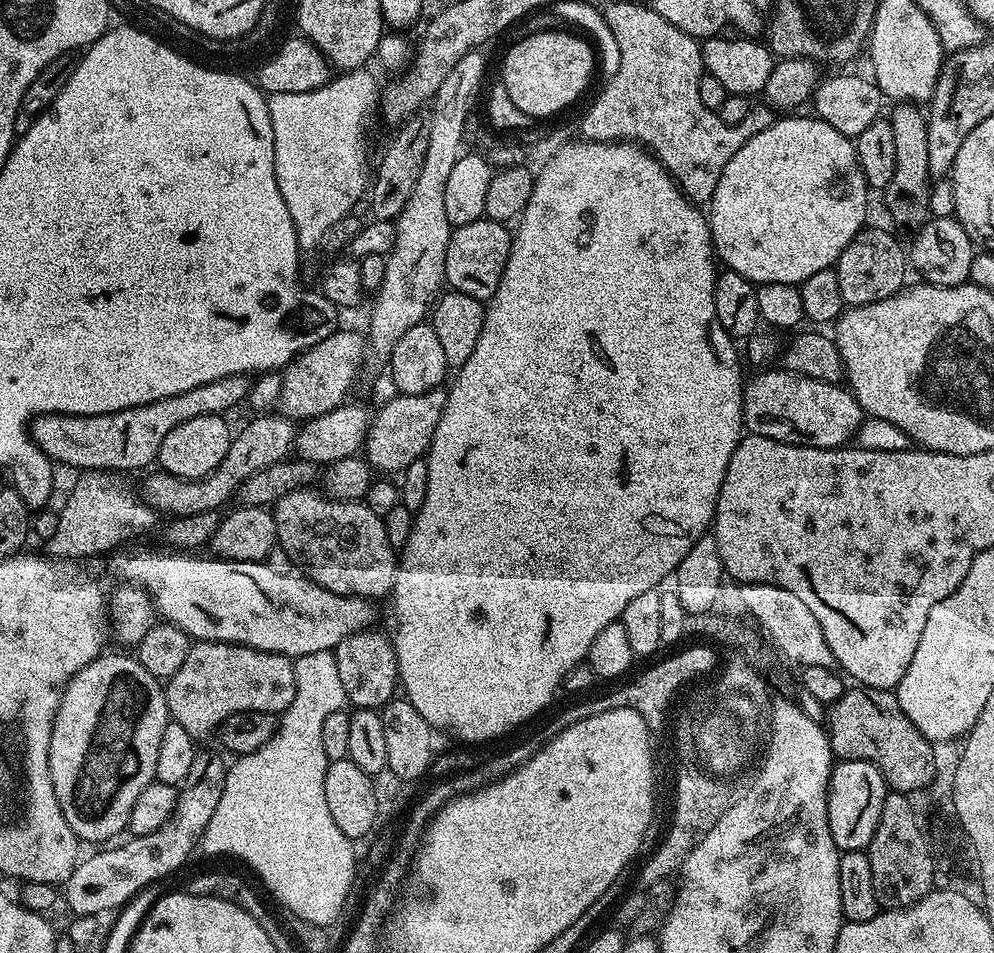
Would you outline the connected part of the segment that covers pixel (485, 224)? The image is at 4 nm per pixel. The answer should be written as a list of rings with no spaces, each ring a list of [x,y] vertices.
[[[487,218],[455,225],[446,246],[444,278],[447,287],[453,292],[470,294],[470,298],[481,302],[491,300],[494,290],[498,290],[498,282],[502,282],[502,270],[506,270],[512,237],[508,224]]]

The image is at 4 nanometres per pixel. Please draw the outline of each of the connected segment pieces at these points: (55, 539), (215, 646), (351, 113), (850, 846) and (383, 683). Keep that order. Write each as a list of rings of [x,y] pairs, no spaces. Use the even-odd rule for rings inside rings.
[[[88,470],[79,476],[63,506],[59,507],[57,529],[44,542],[44,550],[49,557],[81,560],[86,556],[96,556],[150,531],[160,519],[155,508],[139,497],[136,499],[124,483],[115,480],[118,479],[115,475]]]
[[[217,640],[193,643],[186,662],[166,681],[169,717],[194,738],[213,735],[224,720],[242,711],[283,714],[295,693],[294,663],[289,657]]]
[[[367,67],[353,68],[345,71],[337,78],[329,79],[327,84],[320,88],[315,88],[309,92],[274,92],[267,97],[268,113],[270,122],[274,130],[274,166],[276,167],[276,177],[278,178],[278,190],[282,190],[282,198],[286,202],[286,210],[290,210],[290,218],[294,222],[294,230],[298,238],[298,246],[301,250],[316,248],[328,236],[328,231],[335,226],[339,220],[344,220],[348,216],[348,211],[360,200],[360,195],[365,195],[370,184],[370,176],[364,173],[364,167],[368,164],[368,156],[364,153],[364,123],[368,120],[368,111],[375,109],[378,104],[378,88],[376,92],[376,80],[368,73]]]
[[[841,760],[833,767],[832,776],[828,779],[828,821],[837,848],[844,852],[867,849],[880,821],[885,795],[882,774],[870,762]]]
[[[372,631],[355,632],[353,636],[347,636],[334,650],[338,674],[342,677],[342,690],[346,690],[348,704],[353,709],[383,709],[398,692],[400,671],[392,641],[385,633],[383,636],[380,632]]]

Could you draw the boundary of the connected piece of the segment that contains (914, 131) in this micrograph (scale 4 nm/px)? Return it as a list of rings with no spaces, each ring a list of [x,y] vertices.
[[[900,102],[887,117],[894,130],[894,178],[882,189],[884,204],[896,224],[911,230],[920,229],[925,220],[929,219],[928,199],[933,181],[928,175],[928,159],[930,154],[926,147],[926,130],[928,117],[923,111],[919,112],[917,105],[912,102]]]

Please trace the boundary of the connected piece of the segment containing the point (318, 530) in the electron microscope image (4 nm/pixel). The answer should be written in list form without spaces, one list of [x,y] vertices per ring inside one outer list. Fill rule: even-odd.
[[[299,488],[275,504],[274,515],[277,545],[290,556],[293,565],[315,584],[330,590],[334,596],[358,596],[372,602],[391,593],[396,581],[398,552],[390,546],[390,538],[386,538],[382,517],[374,514],[364,502],[331,500],[312,488]]]

